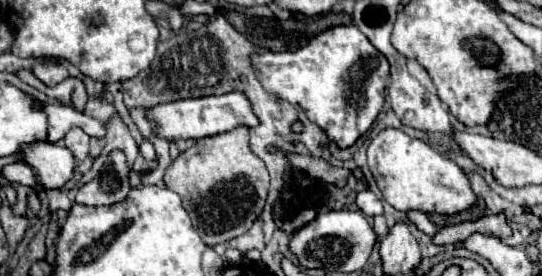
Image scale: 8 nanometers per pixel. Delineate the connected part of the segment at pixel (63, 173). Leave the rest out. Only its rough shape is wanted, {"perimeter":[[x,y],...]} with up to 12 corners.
{"perimeter":[[49,141],[21,145],[41,189],[73,175],[69,149]]}

